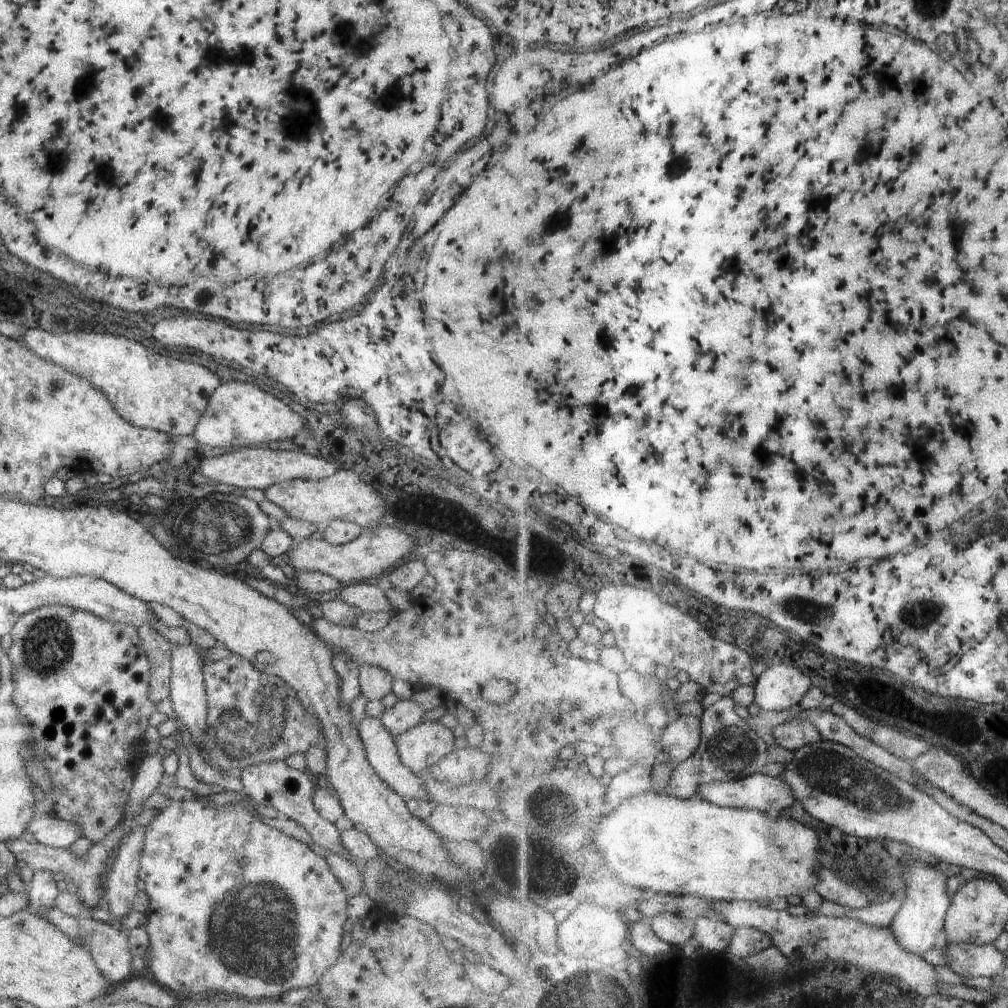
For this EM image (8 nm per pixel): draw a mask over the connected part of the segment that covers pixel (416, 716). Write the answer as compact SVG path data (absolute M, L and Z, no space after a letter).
M399 700L391 708L387 708L381 716L382 724L395 738L409 728L421 723L424 710L412 700Z

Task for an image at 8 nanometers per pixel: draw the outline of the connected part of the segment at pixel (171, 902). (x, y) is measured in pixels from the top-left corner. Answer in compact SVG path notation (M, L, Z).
M204 798L185 801L171 799L170 804L148 825L145 836L144 848L140 854L138 879L146 885L145 891L149 900L149 908L146 910L147 924L144 927L150 938L152 950L147 968L152 974L152 979L172 994L183 998L216 994L247 1001L279 999L284 992L318 985L324 972L339 959L344 923L349 918L346 915L348 896L340 880L336 880L336 876L330 872L328 862L323 856L312 851L307 843L263 823L240 804L217 805Z

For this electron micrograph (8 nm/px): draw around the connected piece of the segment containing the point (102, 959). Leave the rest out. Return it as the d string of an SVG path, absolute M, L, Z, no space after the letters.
M50 908L48 912L44 912L44 918L52 922L58 931L64 932L64 936L68 936L70 940L74 940L76 944L88 948L92 960L96 962L100 974L110 982L110 984L120 984L124 978L128 978L130 969L132 968L132 954L128 944L128 933L121 928L117 928L114 924L102 921L96 921L89 917L71 917L64 914L58 908Z

